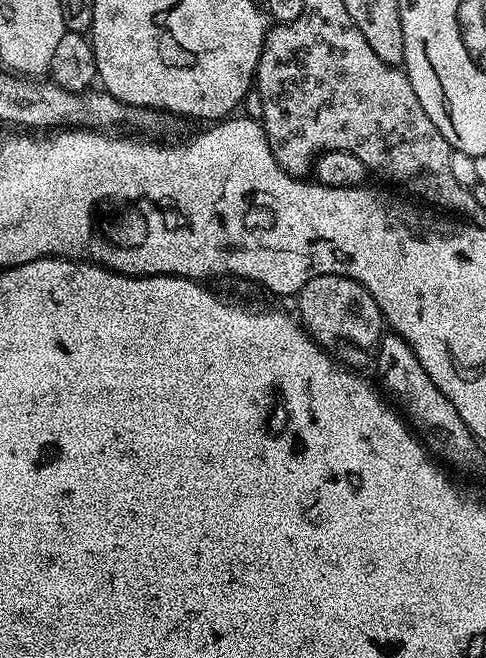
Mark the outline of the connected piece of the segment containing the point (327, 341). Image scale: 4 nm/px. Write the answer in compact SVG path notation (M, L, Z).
M315 276L310 278L310 282L306 282L306 286L302 286L302 290L298 293L299 300L298 319L304 331L329 356L344 366L364 364L371 356L373 359L374 353L380 347L380 337L386 331L386 321L380 312L378 302L374 302L371 294L358 281L351 280L348 276Z

